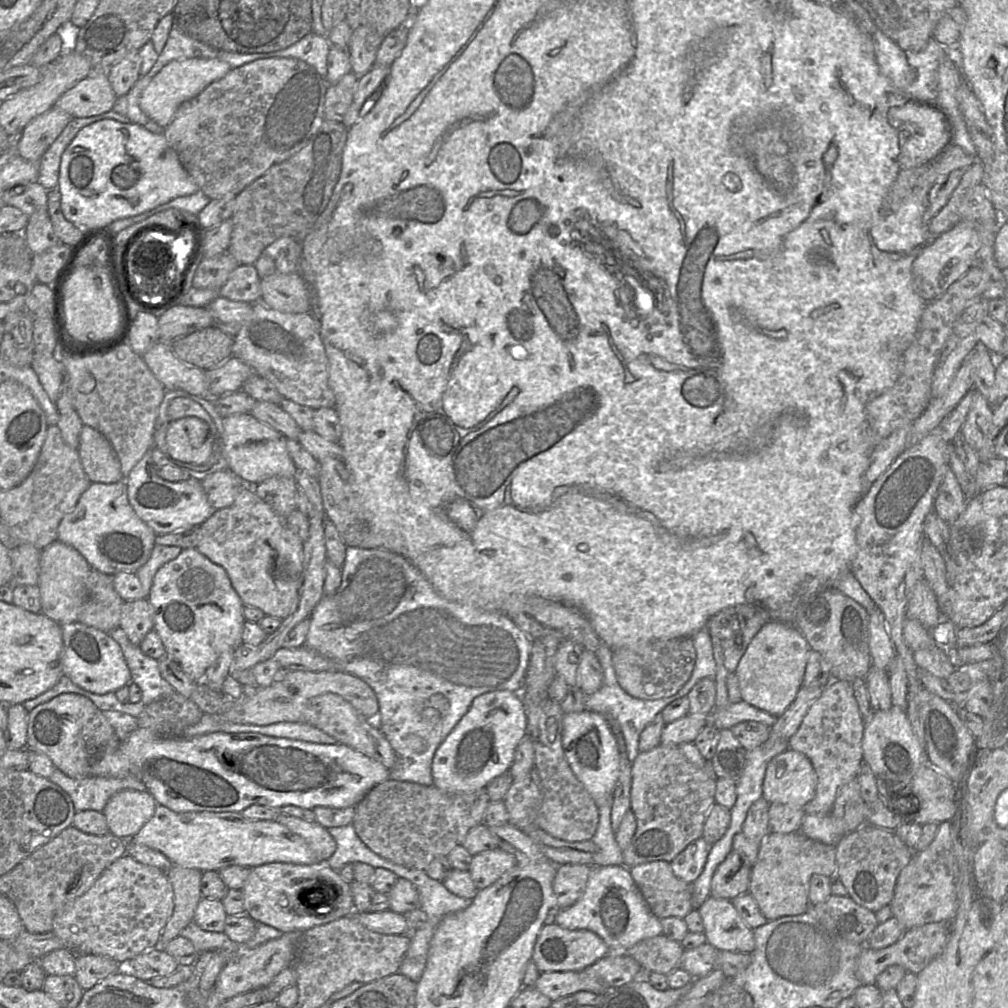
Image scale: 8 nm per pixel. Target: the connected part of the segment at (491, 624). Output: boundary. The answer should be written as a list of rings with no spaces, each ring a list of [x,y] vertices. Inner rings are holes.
[[[347,546],[340,586],[333,595],[322,597],[310,614],[309,621],[310,627],[305,646],[331,659],[340,671],[364,680],[375,692],[379,703],[376,725],[396,754],[395,766],[389,770],[389,779],[392,780],[407,781],[424,786],[433,785],[431,767],[435,752],[468,711],[472,701],[477,696],[491,691],[508,690],[518,694],[524,686],[531,651],[531,641],[528,635],[521,631],[504,613],[483,610],[443,598],[410,561],[385,548]],[[436,708],[440,709],[441,715],[435,715],[433,710]]]

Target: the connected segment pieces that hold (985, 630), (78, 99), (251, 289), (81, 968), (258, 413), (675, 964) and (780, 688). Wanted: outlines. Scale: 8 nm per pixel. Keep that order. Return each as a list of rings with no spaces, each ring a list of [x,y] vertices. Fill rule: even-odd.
[[[1003,605],[981,625],[958,629],[956,646],[962,648],[992,642],[998,636],[1006,616],[1007,611]]]
[[[96,70],[66,91],[54,106],[72,118],[83,118],[110,111],[116,99],[107,71]]]
[[[239,265],[220,289],[220,296],[250,304],[260,301],[260,278],[255,266]]]
[[[77,954],[74,977],[83,990],[88,990],[107,976],[120,971],[120,964],[98,954]]]
[[[256,401],[251,415],[258,421],[268,425],[285,438],[299,441],[300,427],[280,405],[270,402]]]
[[[658,935],[644,939],[624,952],[631,956],[641,968],[668,975],[680,968],[680,958],[684,948],[680,942]]]
[[[782,621],[765,624],[753,637],[735,670],[742,700],[779,718],[802,687],[810,647],[797,628]]]

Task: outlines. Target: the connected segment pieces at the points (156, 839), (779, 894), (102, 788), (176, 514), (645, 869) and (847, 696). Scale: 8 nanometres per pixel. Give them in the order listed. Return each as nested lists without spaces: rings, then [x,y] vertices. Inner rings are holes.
[[[157,804],[153,815],[129,842],[161,852],[173,865],[200,871],[219,871],[232,865],[256,867],[274,862],[304,865],[319,862],[306,841],[277,820],[250,820],[241,812],[177,813]]]
[[[771,832],[759,845],[759,851],[752,866],[749,892],[761,913],[768,921],[784,916],[795,916],[808,912],[810,879],[815,874],[830,878],[837,874],[835,847],[814,841],[801,832]]]
[[[55,767],[47,779],[70,796],[76,812],[102,811],[108,800],[121,790],[148,791],[146,785],[134,776],[113,778],[90,775],[72,778]]]
[[[153,447],[145,453],[124,479],[127,485],[129,503],[138,517],[156,535],[164,535],[181,529],[200,526],[216,511],[209,504],[201,481],[190,478],[185,481],[170,482],[160,478],[152,461],[152,449]]]
[[[667,861],[630,868],[631,877],[652,913],[659,919],[684,918],[691,910],[691,884],[677,878]]]
[[[832,680],[810,707],[799,729],[789,739],[789,748],[806,755],[817,775],[814,798],[804,807],[805,813],[831,813],[840,789],[857,778],[863,761],[862,740],[865,722],[850,682]]]

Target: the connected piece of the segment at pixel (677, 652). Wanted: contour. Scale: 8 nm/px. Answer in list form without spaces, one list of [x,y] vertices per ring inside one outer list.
[[[690,637],[652,640],[637,648],[612,651],[612,663],[619,685],[632,697],[657,700],[676,694],[688,681],[696,662],[696,650]]]

